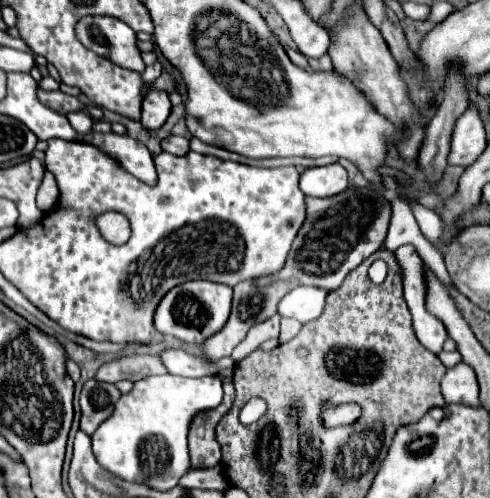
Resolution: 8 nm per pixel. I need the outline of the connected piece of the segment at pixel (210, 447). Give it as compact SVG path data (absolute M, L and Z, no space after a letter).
M224 384L224 400L218 408L210 412L200 412L190 426L190 460L192 468L210 468L220 464L220 444L214 438L216 424L220 418L232 408L234 402L234 386Z

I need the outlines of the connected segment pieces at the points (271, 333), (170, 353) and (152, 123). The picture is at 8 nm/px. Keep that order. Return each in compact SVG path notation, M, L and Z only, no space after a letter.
M274 314L272 318L268 318L266 322L260 322L256 326L250 328L246 340L242 340L242 344L238 344L232 352L232 360L234 364L238 364L244 356L248 356L250 352L254 352L264 340L272 340L272 338L278 338L278 332L280 332L280 314Z
M164 350L160 354L164 366L168 368L170 374L176 376L190 376L190 378L200 378L200 376L212 376L218 374L220 364L210 364L204 358L192 356L184 350Z
M150 90L144 96L144 102L142 102L142 118L140 118L140 122L146 128L156 130L166 122L168 114L170 114L170 108L172 108L172 104L170 104L166 92Z

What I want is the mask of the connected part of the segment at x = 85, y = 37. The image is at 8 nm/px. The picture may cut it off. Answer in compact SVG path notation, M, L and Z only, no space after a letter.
M86 16L78 22L76 36L86 48L100 54L102 58L112 60L120 68L128 68L134 72L146 68L136 46L134 30L118 18Z

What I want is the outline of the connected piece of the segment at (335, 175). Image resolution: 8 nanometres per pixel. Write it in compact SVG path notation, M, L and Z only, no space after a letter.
M328 164L322 168L306 168L300 176L300 190L306 196L328 198L344 192L348 186L348 172L340 164Z

